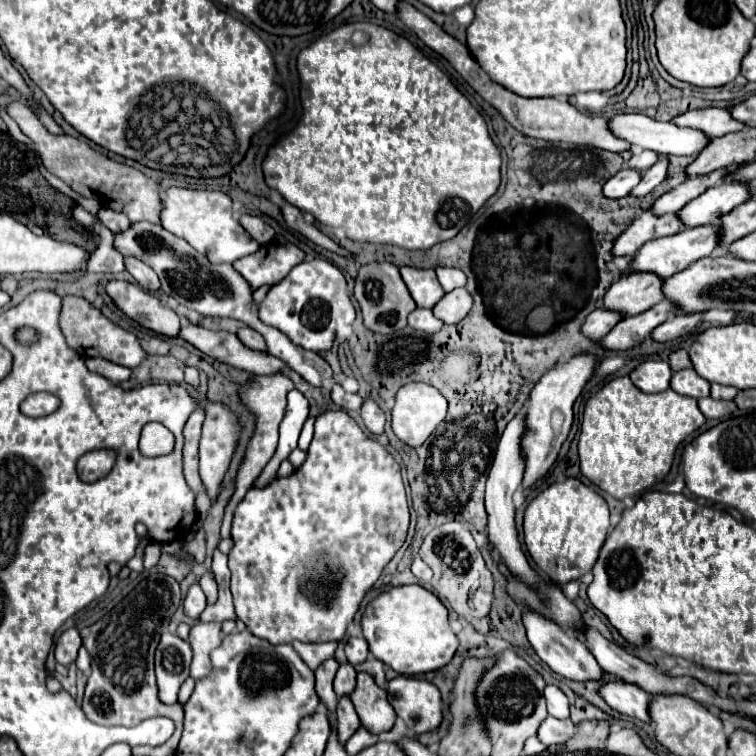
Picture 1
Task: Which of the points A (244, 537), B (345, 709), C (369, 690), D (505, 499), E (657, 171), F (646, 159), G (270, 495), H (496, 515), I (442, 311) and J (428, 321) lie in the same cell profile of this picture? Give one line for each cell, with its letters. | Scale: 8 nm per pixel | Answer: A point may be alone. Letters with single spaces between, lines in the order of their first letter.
A G
B
C
D H
E
F
I
J

